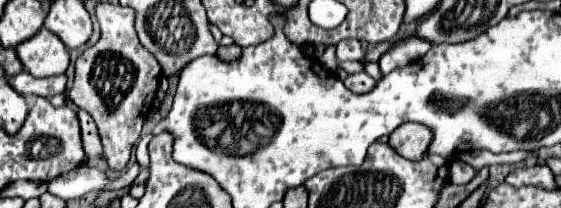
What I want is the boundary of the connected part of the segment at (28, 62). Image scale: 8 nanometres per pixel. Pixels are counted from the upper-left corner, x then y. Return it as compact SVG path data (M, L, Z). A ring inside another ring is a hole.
M42 28L30 40L18 44L16 54L24 64L24 70L38 78L64 74L70 64L66 46L62 46L62 40L56 34L50 34L46 28Z

